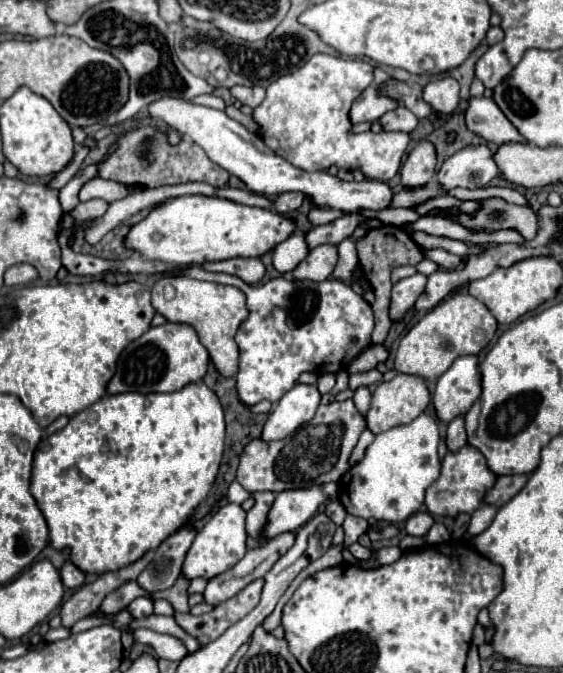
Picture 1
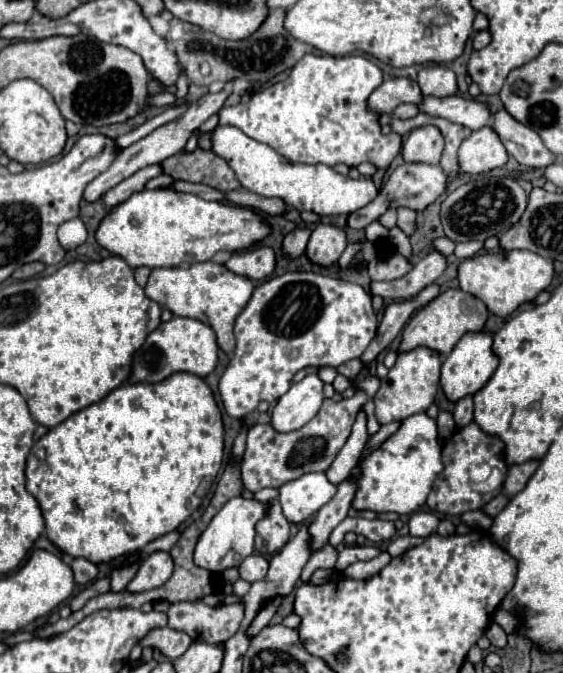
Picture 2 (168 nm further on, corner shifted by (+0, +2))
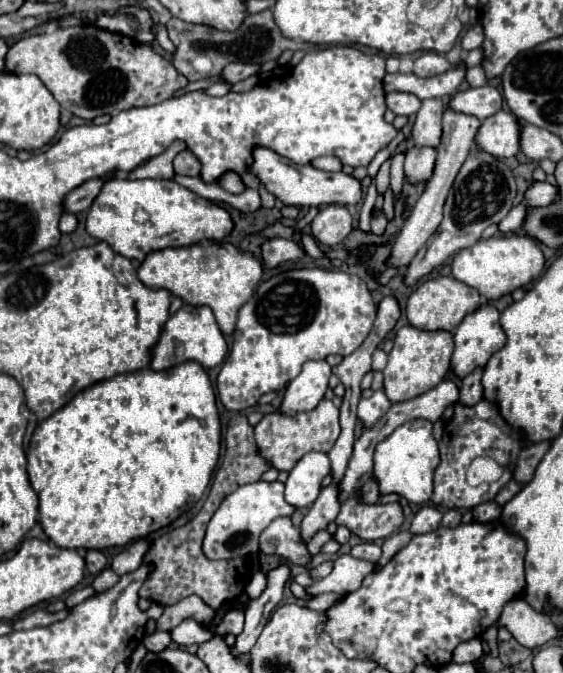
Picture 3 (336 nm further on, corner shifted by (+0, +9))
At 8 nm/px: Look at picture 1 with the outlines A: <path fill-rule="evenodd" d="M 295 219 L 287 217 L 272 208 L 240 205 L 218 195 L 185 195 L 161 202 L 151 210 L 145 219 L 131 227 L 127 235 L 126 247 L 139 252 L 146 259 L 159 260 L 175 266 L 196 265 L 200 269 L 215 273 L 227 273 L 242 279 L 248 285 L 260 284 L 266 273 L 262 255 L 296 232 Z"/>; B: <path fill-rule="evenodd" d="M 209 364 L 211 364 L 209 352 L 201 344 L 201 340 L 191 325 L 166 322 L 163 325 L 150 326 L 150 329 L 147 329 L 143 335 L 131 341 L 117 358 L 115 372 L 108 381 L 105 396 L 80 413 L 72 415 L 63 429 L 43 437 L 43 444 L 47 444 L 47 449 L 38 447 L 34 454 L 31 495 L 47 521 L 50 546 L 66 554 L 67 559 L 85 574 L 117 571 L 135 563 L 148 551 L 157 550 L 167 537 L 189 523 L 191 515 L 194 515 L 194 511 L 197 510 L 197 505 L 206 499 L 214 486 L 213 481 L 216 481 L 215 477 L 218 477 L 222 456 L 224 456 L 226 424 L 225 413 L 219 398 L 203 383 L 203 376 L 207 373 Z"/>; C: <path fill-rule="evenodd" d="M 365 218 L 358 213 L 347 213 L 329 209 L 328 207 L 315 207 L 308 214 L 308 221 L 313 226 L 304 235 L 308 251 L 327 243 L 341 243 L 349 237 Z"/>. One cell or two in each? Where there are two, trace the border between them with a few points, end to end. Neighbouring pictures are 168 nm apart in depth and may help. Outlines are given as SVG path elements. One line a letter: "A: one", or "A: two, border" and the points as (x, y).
A: two, border (260, 258), (237, 256), (197, 265)
B: two, border (202, 380), (189, 382), (180, 389), (170, 392), (106, 394)
C: two, border (345, 214), (329, 222), (313, 227)

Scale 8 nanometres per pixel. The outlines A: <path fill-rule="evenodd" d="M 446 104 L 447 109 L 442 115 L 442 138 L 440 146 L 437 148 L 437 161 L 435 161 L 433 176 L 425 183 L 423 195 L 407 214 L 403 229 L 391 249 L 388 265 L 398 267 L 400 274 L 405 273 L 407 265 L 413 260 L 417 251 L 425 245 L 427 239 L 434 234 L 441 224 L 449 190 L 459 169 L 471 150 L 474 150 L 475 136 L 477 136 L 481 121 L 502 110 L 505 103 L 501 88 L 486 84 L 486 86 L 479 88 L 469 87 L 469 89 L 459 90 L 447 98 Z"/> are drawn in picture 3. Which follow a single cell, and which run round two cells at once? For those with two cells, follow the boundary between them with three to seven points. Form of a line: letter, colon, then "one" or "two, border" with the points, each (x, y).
A: two, border (447, 109), (474, 115), (480, 121)

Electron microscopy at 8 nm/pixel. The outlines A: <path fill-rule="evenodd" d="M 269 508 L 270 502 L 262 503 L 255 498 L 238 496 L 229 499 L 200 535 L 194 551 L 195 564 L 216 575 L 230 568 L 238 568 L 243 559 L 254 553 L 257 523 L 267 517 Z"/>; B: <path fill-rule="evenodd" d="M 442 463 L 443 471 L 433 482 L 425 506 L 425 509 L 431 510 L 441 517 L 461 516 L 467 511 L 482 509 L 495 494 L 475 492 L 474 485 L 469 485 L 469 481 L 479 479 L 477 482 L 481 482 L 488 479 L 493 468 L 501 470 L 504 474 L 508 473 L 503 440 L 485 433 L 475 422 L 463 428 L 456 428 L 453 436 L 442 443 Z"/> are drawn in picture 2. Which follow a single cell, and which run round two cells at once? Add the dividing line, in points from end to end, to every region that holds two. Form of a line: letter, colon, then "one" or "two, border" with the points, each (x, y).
A: one
B: one

